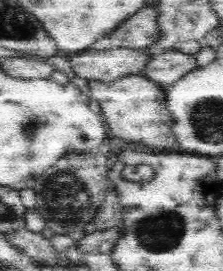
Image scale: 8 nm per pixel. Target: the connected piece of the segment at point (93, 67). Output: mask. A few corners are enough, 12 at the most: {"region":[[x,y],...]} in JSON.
{"region":[[88,50],[68,56],[88,82],[142,76],[152,56],[136,50]]}

